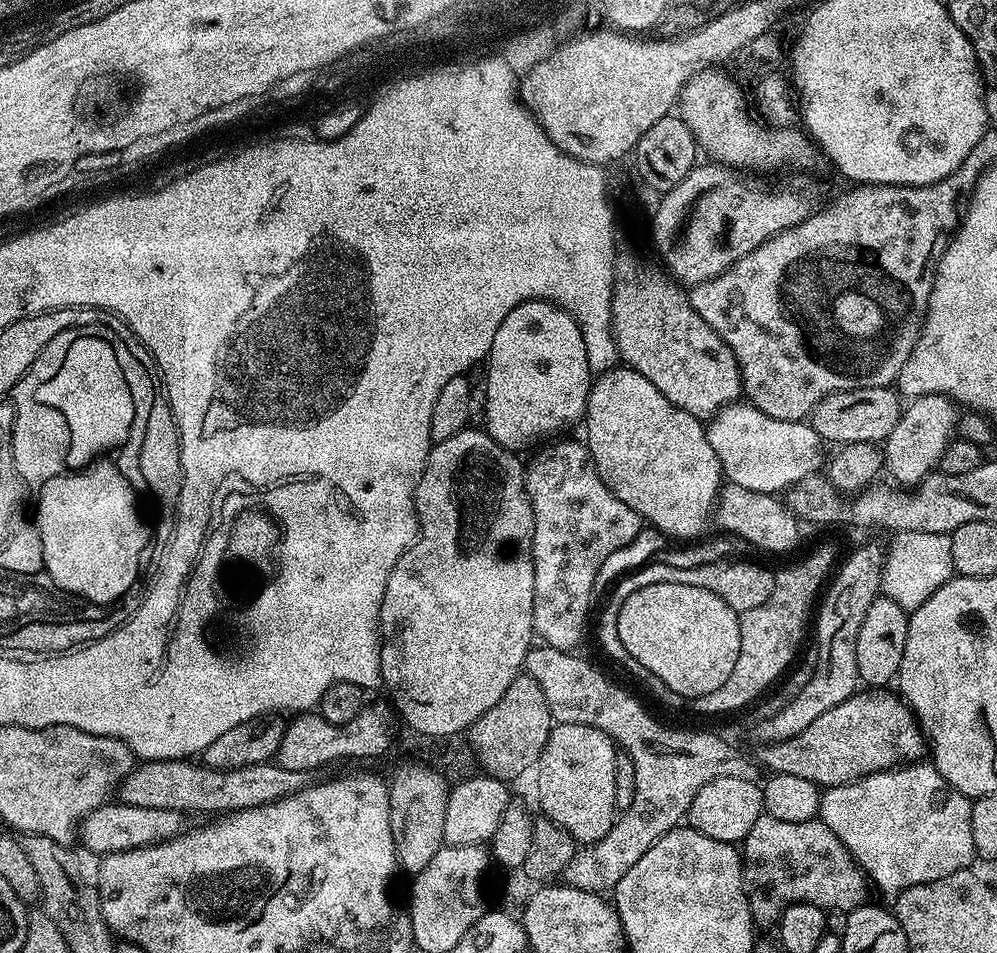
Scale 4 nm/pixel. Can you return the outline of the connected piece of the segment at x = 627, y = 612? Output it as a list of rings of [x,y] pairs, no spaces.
[[[674,582],[642,586],[642,590],[634,590],[634,594],[622,602],[615,617],[618,638],[625,653],[646,666],[652,676],[657,676],[681,698],[699,698],[718,690],[726,678],[730,678],[734,662],[738,662],[740,617],[733,608],[726,606],[726,602],[722,602],[722,598],[718,598],[718,594],[710,594],[710,590],[702,590],[699,586],[678,586]]]

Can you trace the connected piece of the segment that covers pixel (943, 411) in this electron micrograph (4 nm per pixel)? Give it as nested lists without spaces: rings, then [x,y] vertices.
[[[918,396],[909,404],[912,405],[901,411],[894,430],[882,441],[887,475],[892,475],[891,479],[900,486],[920,484],[939,465],[942,450],[946,450],[958,417],[958,409],[952,405],[955,403],[947,396]]]

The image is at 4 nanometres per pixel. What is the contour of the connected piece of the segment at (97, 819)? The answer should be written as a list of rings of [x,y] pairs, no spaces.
[[[105,802],[81,820],[78,827],[78,840],[81,840],[79,843],[83,851],[94,852],[103,858],[111,852],[125,852],[131,848],[148,848],[149,845],[159,843],[161,840],[171,840],[185,827],[184,820],[186,820],[185,813],[174,810],[154,810],[150,806]]]

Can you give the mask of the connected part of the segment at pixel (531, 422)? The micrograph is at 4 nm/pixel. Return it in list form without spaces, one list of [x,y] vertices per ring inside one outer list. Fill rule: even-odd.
[[[527,300],[510,310],[502,318],[502,326],[498,326],[498,334],[494,334],[487,364],[483,427],[494,443],[513,454],[520,454],[531,444],[539,445],[548,438],[543,436],[587,413],[594,373],[588,365],[586,342],[582,342],[572,315],[555,304]]]

